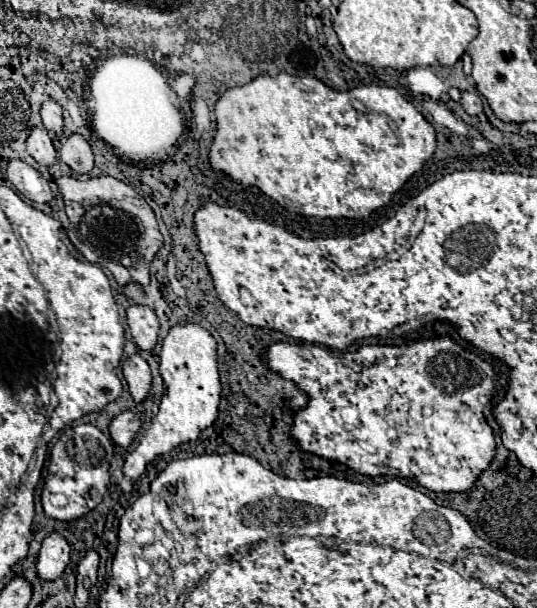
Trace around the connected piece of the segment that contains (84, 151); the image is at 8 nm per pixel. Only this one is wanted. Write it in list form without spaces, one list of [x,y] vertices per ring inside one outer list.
[[[72,134],[64,140],[60,148],[60,160],[66,162],[74,172],[80,172],[80,174],[88,174],[94,166],[92,148],[80,134]]]

